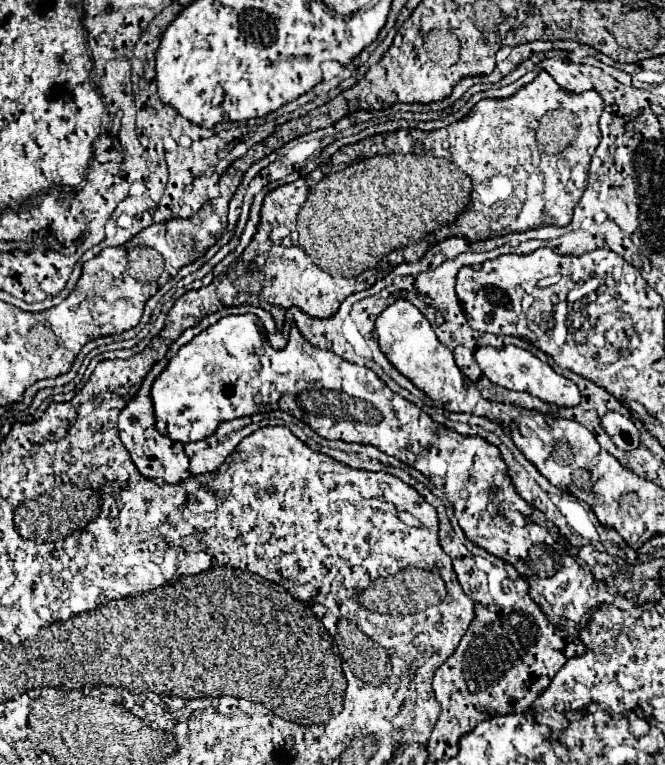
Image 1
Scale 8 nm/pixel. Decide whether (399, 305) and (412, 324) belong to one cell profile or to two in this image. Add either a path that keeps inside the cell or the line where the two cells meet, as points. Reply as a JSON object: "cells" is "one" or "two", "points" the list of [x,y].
{"cells":"one","points":[[411,311]]}

